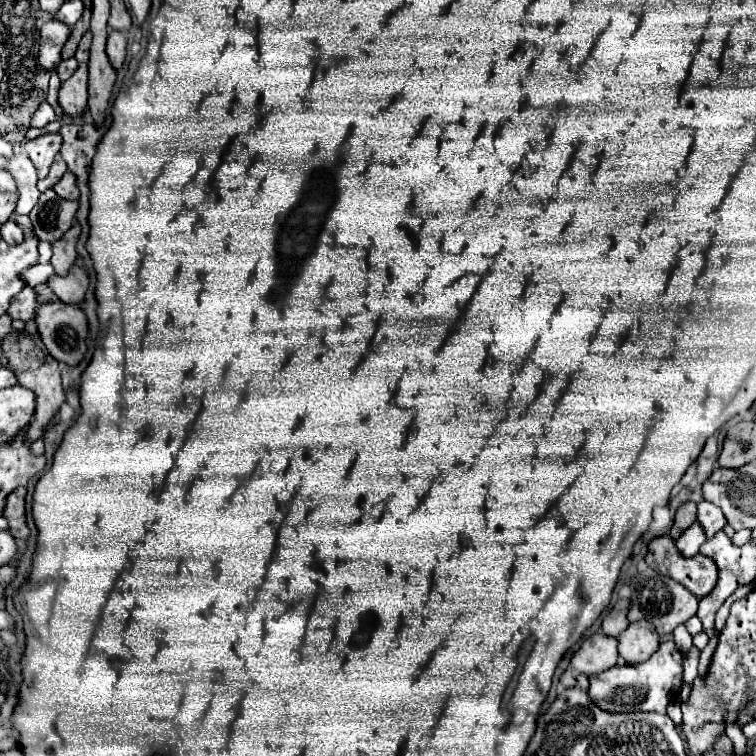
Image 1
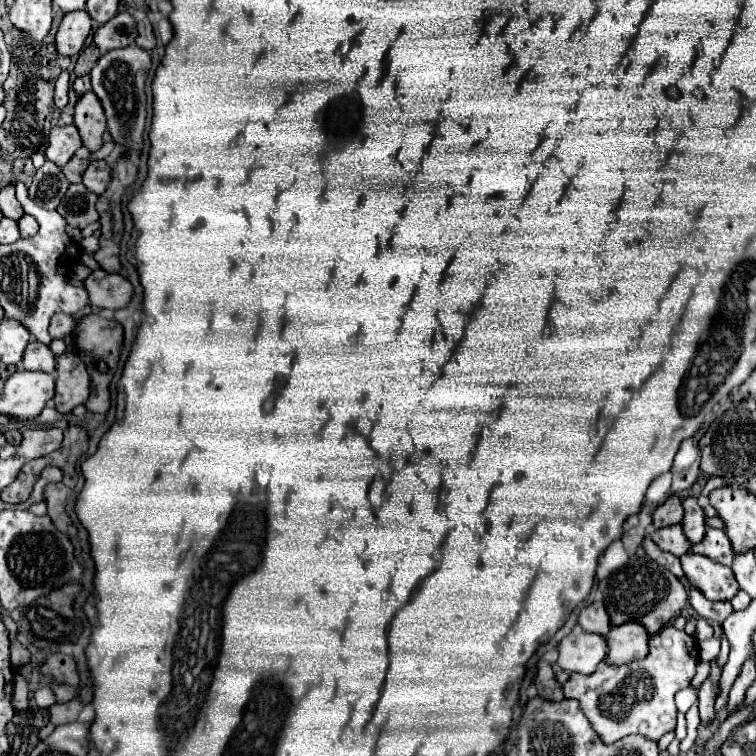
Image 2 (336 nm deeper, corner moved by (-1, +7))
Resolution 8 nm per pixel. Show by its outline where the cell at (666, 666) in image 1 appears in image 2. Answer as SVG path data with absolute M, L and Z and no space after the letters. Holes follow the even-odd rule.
M666 626L650 636L648 646L650 654L644 660L622 666L600 662L594 674L572 674L564 684L564 696L580 700L592 728L608 744L628 734L644 734L650 740L660 740L676 728L674 694L680 688L688 688L696 674L698 644L684 630Z

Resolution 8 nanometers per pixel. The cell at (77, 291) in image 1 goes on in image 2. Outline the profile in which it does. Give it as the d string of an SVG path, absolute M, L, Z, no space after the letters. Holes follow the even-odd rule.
M94 270L86 280L84 288L88 292L90 304L98 308L120 310L130 302L132 284L120 274L108 274L104 270Z

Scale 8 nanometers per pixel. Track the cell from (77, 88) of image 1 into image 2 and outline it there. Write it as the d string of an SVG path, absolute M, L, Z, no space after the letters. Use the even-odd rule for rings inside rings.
M86 92L78 98L74 110L74 124L80 132L82 144L94 152L102 146L102 134L106 132L106 118L102 104L94 92Z

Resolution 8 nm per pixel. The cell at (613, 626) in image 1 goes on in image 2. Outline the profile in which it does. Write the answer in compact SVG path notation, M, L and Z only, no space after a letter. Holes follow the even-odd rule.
M592 602L590 606L586 606L578 616L578 624L584 632L594 632L600 636L606 636L612 628L604 602Z

